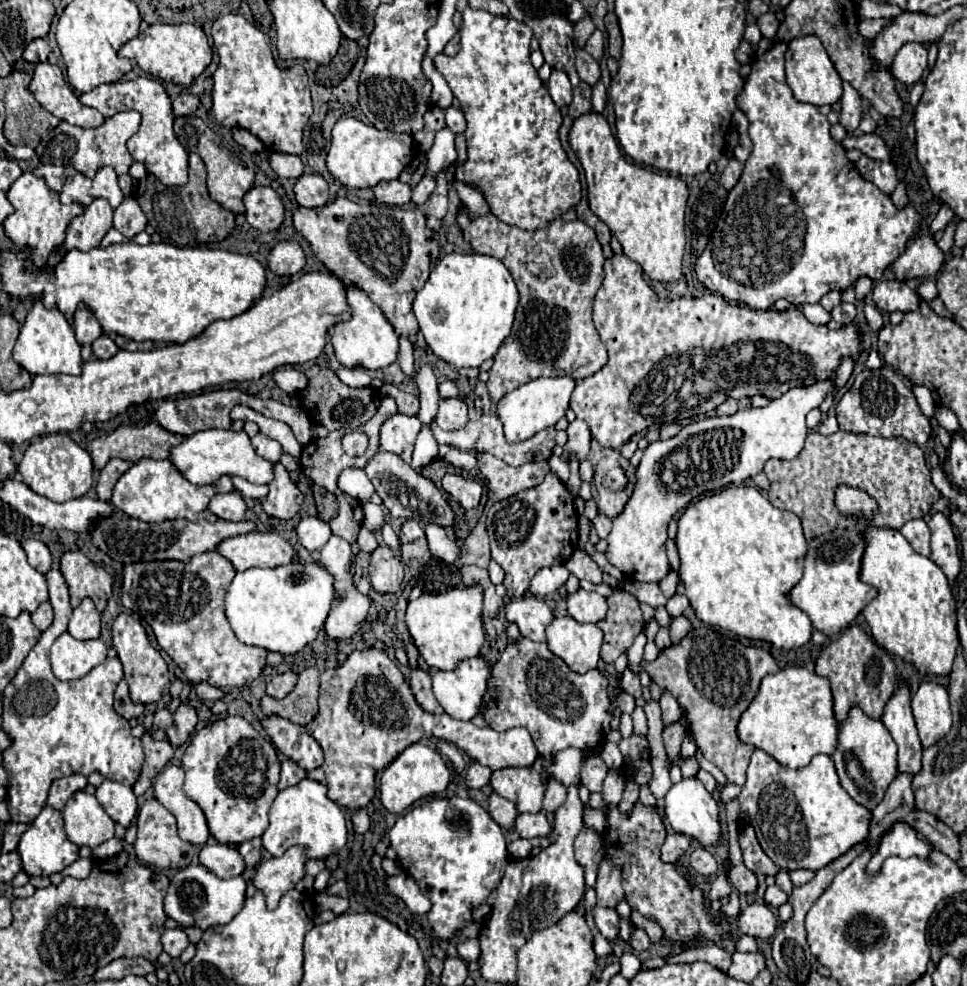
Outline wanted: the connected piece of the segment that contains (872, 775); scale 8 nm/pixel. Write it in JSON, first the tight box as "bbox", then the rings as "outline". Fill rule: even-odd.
{"bbox":[832,708,896,810],"outline":[[[852,708],[848,720],[842,722],[838,748],[832,754],[832,760],[840,778],[840,786],[854,802],[868,810],[874,810],[880,804],[880,798],[884,798],[892,778],[896,778],[896,744],[890,732],[880,720],[868,718],[860,708]]]}

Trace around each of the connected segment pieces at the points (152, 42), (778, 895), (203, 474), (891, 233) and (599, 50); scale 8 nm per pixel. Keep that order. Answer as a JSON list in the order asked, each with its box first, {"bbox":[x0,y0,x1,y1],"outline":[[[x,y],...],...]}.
[{"bbox":[118,24,212,86],"outline":[[[152,24],[138,38],[130,40],[120,48],[118,56],[134,59],[138,66],[160,78],[162,82],[190,86],[194,78],[198,78],[212,62],[212,48],[208,38],[200,26],[194,24]]]},{"bbox":[764,884,788,908],"outline":[[[770,884],[770,886],[766,888],[764,900],[766,900],[766,904],[768,904],[768,906],[778,908],[778,906],[782,906],[782,904],[786,904],[786,902],[788,902],[788,894],[786,894],[786,892],[784,892],[780,886]]]},{"bbox":[170,430,272,486],"outline":[[[234,430],[196,432],[192,436],[186,436],[178,446],[172,446],[170,462],[188,482],[196,486],[212,484],[224,474],[242,476],[254,484],[268,484],[272,480],[272,464],[256,456],[246,432],[234,432]]]},{"bbox":[696,42,920,310],"outline":[[[774,42],[772,48],[762,54],[756,62],[756,68],[754,68],[754,62],[752,62],[752,72],[750,76],[746,78],[744,82],[744,88],[742,92],[738,94],[736,98],[736,104],[738,108],[746,114],[748,122],[750,122],[750,128],[748,128],[748,134],[752,138],[752,154],[750,158],[746,160],[746,166],[744,166],[744,172],[738,180],[738,184],[730,190],[728,194],[728,200],[726,200],[726,220],[724,220],[724,226],[722,226],[722,232],[720,232],[720,238],[718,240],[710,240],[704,254],[698,258],[696,262],[696,276],[698,280],[712,292],[718,292],[720,296],[724,296],[726,300],[734,300],[734,302],[742,302],[750,308],[758,308],[758,310],[768,310],[774,306],[774,302],[778,298],[784,298],[788,300],[792,306],[802,306],[802,304],[816,304],[820,302],[820,298],[832,290],[832,288],[838,288],[838,290],[844,290],[846,286],[850,286],[852,282],[856,282],[860,276],[870,276],[872,280],[880,280],[886,266],[890,266],[904,250],[906,250],[906,242],[910,242],[912,236],[918,234],[920,230],[920,214],[916,212],[916,208],[912,204],[904,206],[904,208],[896,208],[890,200],[890,196],[882,194],[872,182],[864,180],[856,166],[846,158],[846,150],[840,142],[832,140],[830,136],[830,122],[826,116],[822,116],[818,112],[816,106],[812,104],[802,104],[798,102],[794,96],[792,96],[792,90],[788,88],[786,80],[784,80],[784,52],[786,52],[788,44],[786,42]]]},{"bbox":[584,30,604,60],"outline":[[[594,30],[594,34],[588,38],[584,50],[594,58],[594,60],[600,60],[602,54],[604,54],[604,36],[600,30]]]}]

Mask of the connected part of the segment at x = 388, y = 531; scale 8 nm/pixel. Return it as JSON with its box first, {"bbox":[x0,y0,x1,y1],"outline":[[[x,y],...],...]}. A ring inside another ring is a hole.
{"bbox":[382,522,400,550],"outline":[[[386,522],[384,528],[382,528],[382,540],[384,540],[384,544],[390,546],[392,550],[400,550],[400,540],[398,540],[396,532],[392,530],[392,526],[390,526],[388,522]]]}

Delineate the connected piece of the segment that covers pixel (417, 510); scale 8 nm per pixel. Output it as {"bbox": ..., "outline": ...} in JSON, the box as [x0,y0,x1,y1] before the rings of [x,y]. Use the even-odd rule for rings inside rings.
{"bbox":[364,450,454,528],"outline":[[[378,450],[366,466],[364,466],[366,476],[374,484],[376,494],[382,498],[384,506],[390,510],[392,518],[414,518],[422,522],[432,522],[444,528],[450,528],[454,524],[454,512],[450,504],[446,502],[446,496],[442,490],[438,490],[428,478],[424,478],[420,472],[412,470],[400,456],[388,454],[386,450]]]}

